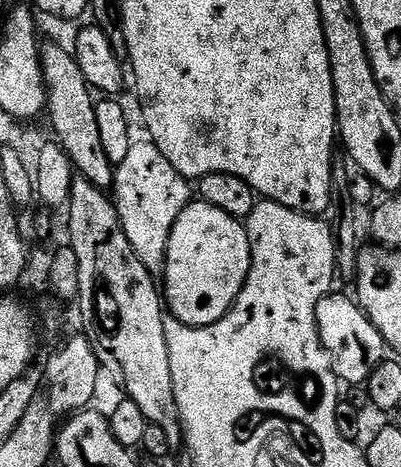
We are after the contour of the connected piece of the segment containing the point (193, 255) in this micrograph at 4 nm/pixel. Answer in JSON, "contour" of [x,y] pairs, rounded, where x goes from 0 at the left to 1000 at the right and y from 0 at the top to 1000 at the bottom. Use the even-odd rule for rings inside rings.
{"contour":[[[479,430],[431,482],[426,503],[416,512],[411,552],[416,565],[406,572],[401,623],[411,634],[414,664],[461,696],[519,700],[551,687],[551,679],[571,670],[571,662],[606,625],[626,574],[626,518],[616,505],[613,484],[599,471],[571,465],[571,456],[551,456],[551,448],[519,435]]]}

